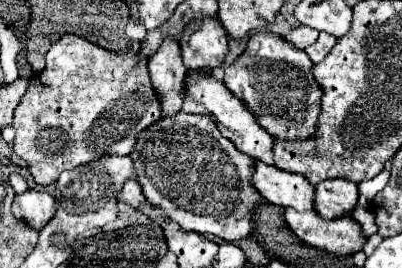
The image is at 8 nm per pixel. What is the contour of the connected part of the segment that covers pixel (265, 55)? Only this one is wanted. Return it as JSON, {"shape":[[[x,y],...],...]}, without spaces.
{"shape":[[[272,33],[252,35],[246,51],[226,69],[226,87],[254,113],[256,121],[278,141],[314,137],[320,115],[322,89],[312,75],[314,63],[304,51],[294,49]]]}

